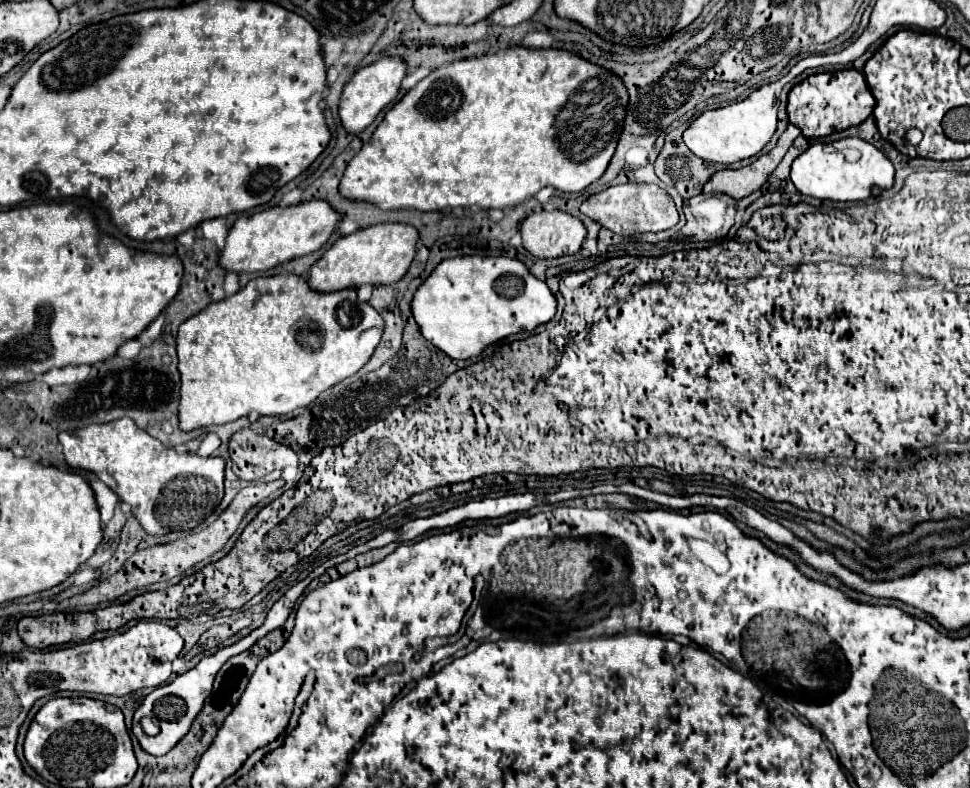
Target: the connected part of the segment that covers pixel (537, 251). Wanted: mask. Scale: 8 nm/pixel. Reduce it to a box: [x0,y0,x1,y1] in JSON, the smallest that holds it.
[520,210,586,258]

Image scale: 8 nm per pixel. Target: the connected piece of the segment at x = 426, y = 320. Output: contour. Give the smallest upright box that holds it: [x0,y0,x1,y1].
[410,256,556,360]

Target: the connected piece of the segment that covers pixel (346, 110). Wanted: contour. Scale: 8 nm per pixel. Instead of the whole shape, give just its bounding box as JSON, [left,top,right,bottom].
[338,58,406,134]

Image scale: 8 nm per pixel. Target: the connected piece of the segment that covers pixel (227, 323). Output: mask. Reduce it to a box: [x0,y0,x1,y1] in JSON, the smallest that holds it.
[176,274,382,432]

